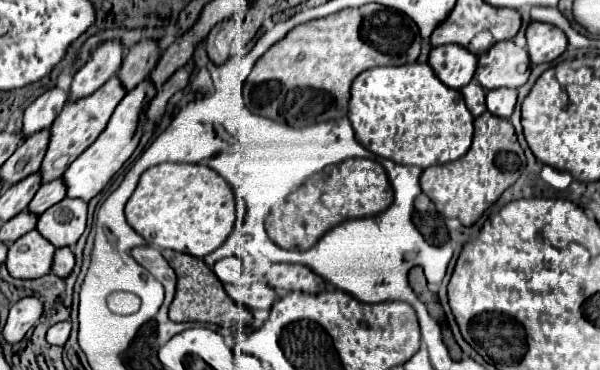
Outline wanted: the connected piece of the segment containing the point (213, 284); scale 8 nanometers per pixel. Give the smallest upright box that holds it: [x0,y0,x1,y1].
[162,250,252,328]

